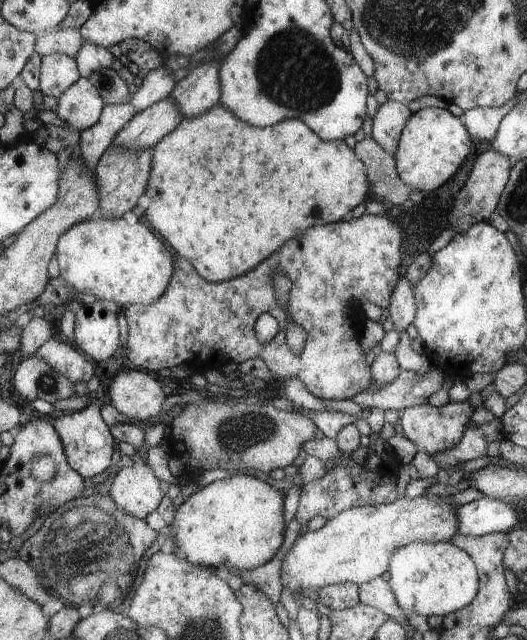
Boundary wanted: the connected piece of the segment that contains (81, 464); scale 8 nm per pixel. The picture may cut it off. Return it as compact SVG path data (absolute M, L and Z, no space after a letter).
M93 398L86 407L80 411L58 413L52 416L51 424L59 433L59 437L66 447L67 461L79 471L84 478L90 478L104 472L110 462L116 448L116 442L110 434L110 428L100 418L99 398Z

